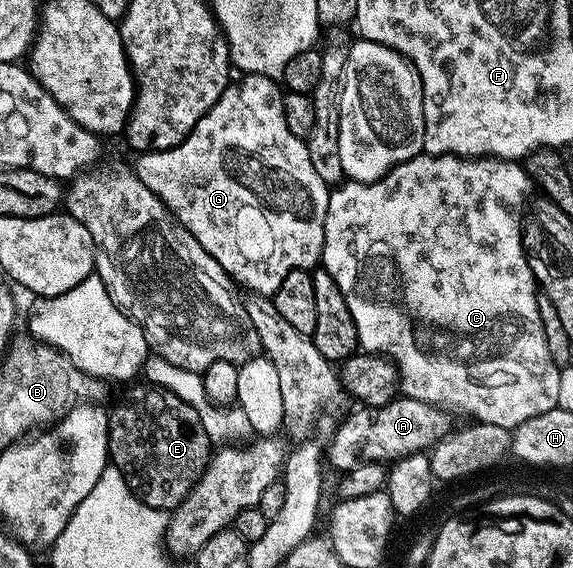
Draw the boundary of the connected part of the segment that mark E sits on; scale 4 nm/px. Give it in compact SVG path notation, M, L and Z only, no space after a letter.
M156 388L155 397L138 393L131 389L123 397L123 402L110 410L107 418L107 455L110 464L125 479L125 483L135 492L135 498L149 507L173 511L189 495L189 491L199 481L207 469L213 452L213 442L205 433L197 412L187 402L167 389Z

